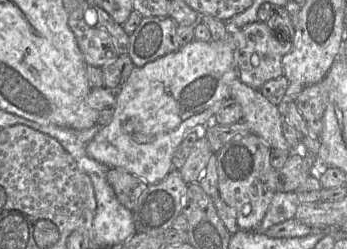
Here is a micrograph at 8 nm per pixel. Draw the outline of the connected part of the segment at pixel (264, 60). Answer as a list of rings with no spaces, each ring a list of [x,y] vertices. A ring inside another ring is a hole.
[[[255,21],[241,28],[230,28],[235,38],[234,59],[239,79],[246,85],[260,89],[267,81],[283,75],[282,57],[292,48],[292,39],[284,39],[272,31],[264,21]]]

